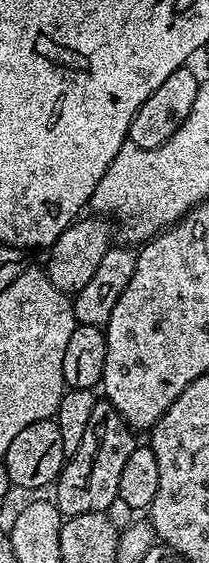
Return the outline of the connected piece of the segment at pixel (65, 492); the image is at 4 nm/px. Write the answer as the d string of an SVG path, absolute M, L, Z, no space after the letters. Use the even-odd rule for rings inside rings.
M98 399L95 411L91 411L91 423L87 423L87 435L83 435L83 443L79 443L79 451L66 460L55 482L55 504L62 518L109 510L117 498L123 466L139 444L138 438L133 437L136 437L134 430L130 429L121 412L110 401Z

